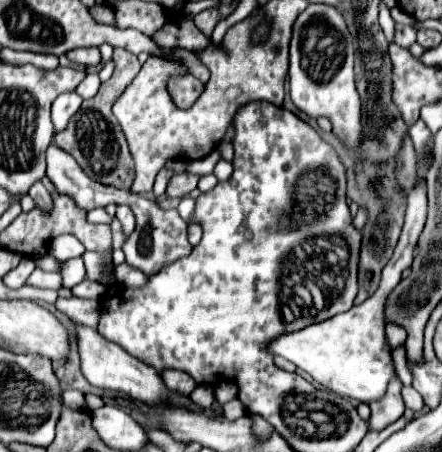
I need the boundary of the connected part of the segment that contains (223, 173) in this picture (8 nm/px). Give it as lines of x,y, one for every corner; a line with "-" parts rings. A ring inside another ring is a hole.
219,160
219,164
215,166
213,174
219,178
219,182
227,182
227,180
231,178
231,174
233,174
233,166
231,166
231,162
227,162
227,160

